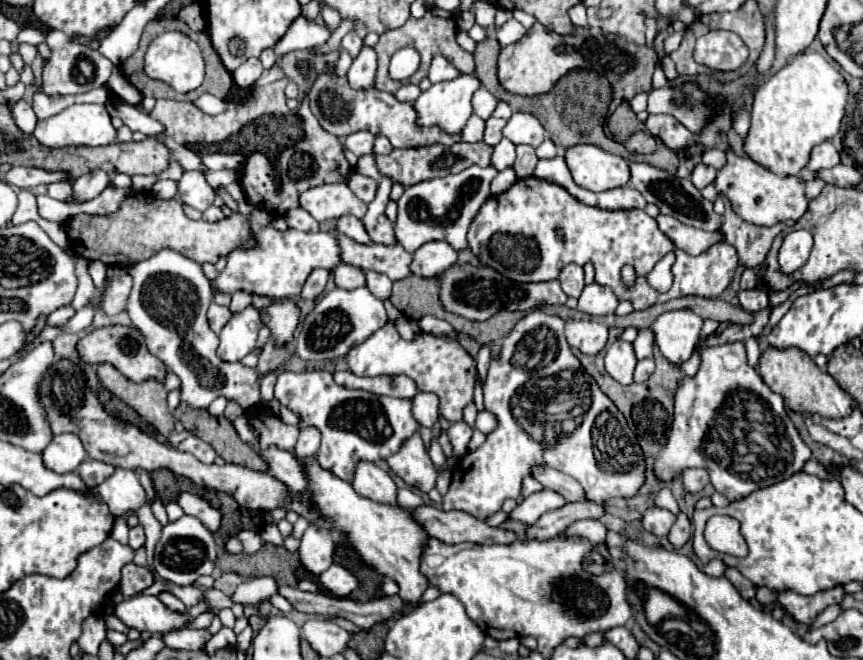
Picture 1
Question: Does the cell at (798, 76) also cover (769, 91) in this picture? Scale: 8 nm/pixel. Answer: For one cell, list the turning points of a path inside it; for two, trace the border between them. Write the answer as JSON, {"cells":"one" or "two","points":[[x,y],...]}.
{"cells":"one","points":[[782,82]]}

